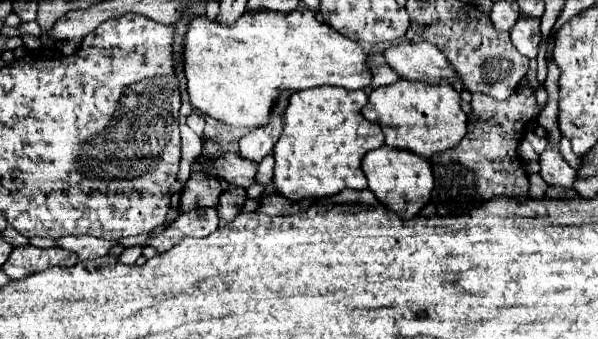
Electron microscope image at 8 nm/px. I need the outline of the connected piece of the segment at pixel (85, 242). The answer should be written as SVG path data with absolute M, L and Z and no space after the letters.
M62 237L56 243L62 249L76 253L80 261L104 257L114 247L112 241L104 241L104 239L96 239L96 237Z

